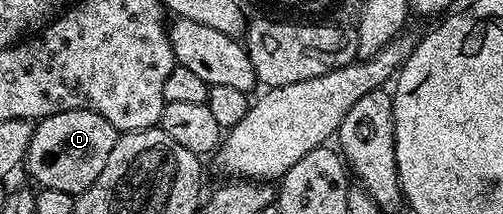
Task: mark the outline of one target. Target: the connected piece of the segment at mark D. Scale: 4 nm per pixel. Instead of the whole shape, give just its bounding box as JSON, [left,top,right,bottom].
[23,109,118,197]

